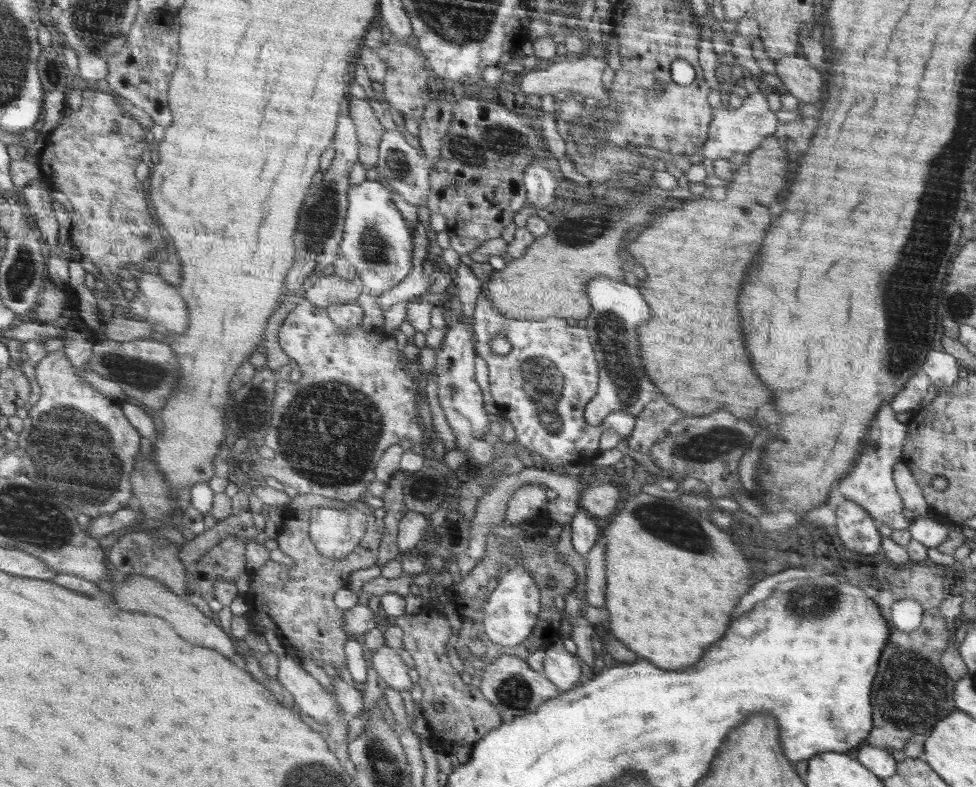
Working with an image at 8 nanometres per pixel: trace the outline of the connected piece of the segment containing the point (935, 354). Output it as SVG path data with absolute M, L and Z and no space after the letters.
M932 349L923 364L922 370L929 376L931 384L947 387L954 384L960 376L959 362L946 351Z

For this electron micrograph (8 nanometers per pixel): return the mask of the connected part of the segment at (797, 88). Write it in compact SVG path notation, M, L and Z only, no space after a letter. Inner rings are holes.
M796 54L777 59L778 78L784 83L783 92L789 92L802 102L816 102L822 94L822 78L816 68Z

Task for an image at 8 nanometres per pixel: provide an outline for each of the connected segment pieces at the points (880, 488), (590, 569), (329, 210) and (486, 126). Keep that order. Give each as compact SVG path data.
M882 404L878 416L872 420L870 432L866 436L866 444L862 444L862 456L858 458L850 476L838 484L838 490L844 498L863 506L874 520L881 520L896 530L904 530L912 526L912 519L904 517L901 496L893 481L894 464L903 456L902 444L905 444L906 426L896 420L894 409Z
M600 536L586 555L585 599L596 608L605 606L606 559L604 559L604 553L606 553L606 539Z
M342 112L342 120L338 120L338 130L334 136L334 148L336 154L332 166L326 170L318 192L312 196L306 196L302 210L298 212L298 230L294 234L294 246L296 246L296 258L294 266L290 270L290 276L286 278L286 292L296 292L302 288L303 279L312 274L322 274L324 268L332 266L332 262L340 256L341 240L344 238L345 216L348 214L348 192L352 180L353 167L359 162L359 147L356 129L350 114Z
M464 97L453 101L452 123L448 134L442 138L442 158L434 166L429 165L431 181L427 207L432 214L441 214L446 218L445 231L449 234L451 247L461 255L476 251L480 244L490 238L500 237L500 232L512 222L514 212L520 210L526 202L524 176L529 164L535 160L543 160L538 156L538 152L542 154L544 148L536 132L514 112L506 110L504 106L498 106L498 102L492 100L494 98L476 100Z

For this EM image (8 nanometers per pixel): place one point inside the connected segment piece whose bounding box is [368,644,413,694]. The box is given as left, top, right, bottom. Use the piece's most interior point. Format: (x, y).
(388, 664)

